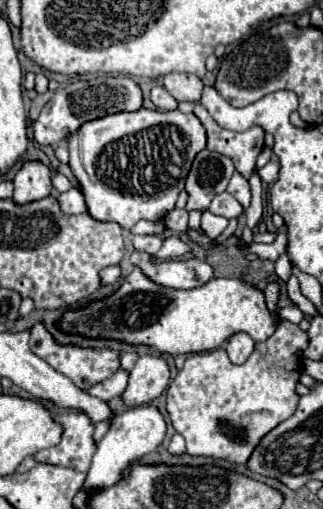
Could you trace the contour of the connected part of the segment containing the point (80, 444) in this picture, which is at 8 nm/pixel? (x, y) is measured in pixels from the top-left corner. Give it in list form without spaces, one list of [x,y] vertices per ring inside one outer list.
[[[55,414],[55,420],[63,426],[61,442],[53,448],[39,450],[35,460],[87,472],[97,448],[93,440],[95,426],[91,418],[87,414]]]

